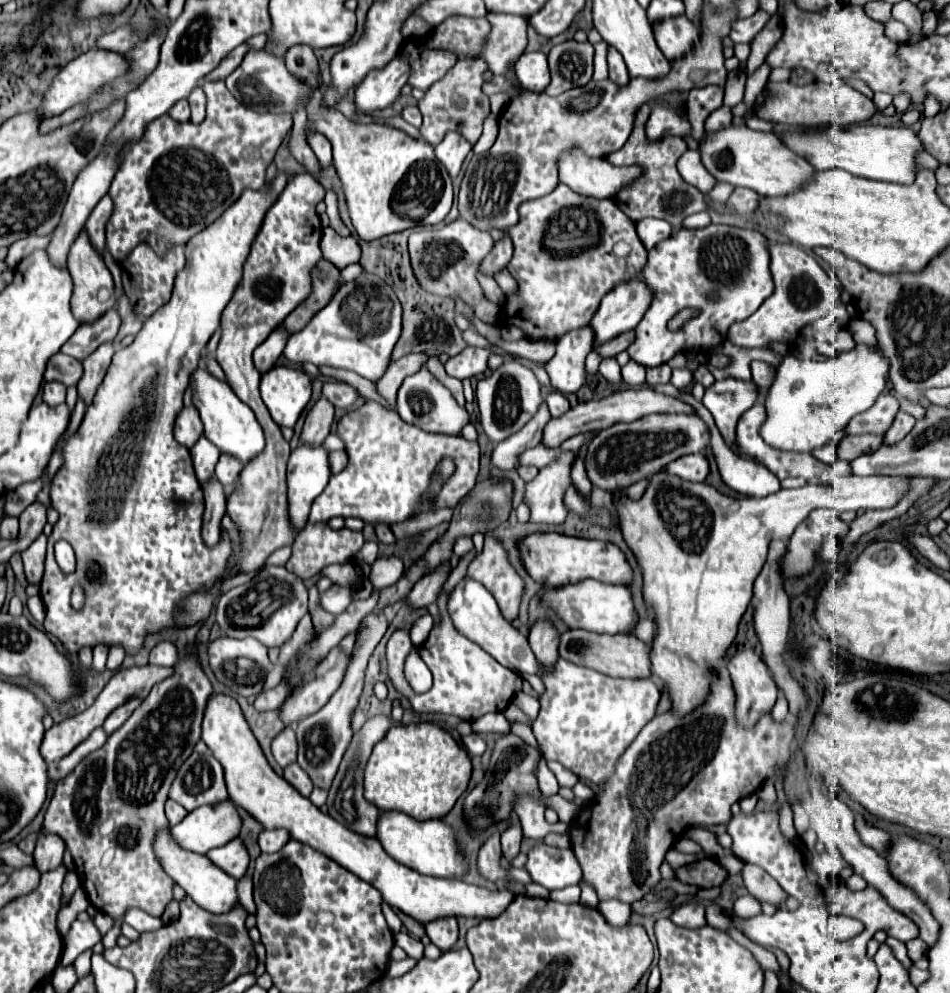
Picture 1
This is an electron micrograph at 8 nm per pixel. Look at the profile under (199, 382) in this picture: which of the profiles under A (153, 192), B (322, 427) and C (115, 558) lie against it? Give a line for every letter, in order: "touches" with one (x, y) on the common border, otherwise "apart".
A: apart
B: apart
C: touches (193, 373)

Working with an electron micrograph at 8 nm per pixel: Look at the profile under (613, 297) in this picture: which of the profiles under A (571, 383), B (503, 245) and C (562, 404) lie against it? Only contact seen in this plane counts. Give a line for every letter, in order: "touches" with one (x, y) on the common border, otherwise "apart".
A: touches (593, 335)
B: apart
C: apart

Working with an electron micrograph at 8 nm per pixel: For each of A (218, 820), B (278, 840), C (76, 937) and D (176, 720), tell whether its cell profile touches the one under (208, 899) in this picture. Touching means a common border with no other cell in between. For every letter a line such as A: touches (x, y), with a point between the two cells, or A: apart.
A: touches (181, 847)
B: apart
C: apart
D: touches (160, 858)

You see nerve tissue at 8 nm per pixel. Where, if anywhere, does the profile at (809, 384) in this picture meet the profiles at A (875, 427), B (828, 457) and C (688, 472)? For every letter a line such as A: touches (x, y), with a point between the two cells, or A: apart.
A: touches (865, 410)
B: touches (821, 446)
C: apart

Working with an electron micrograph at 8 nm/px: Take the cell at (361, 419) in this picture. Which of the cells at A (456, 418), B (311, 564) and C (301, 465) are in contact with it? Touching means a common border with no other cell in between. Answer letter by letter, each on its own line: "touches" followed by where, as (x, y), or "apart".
A: touches (421, 428)
B: touches (316, 522)
C: touches (317, 496)

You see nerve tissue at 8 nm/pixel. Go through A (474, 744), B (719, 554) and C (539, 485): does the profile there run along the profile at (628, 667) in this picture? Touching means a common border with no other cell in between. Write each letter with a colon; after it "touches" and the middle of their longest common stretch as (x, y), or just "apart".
A: apart
B: touches (651, 661)
C: apart

